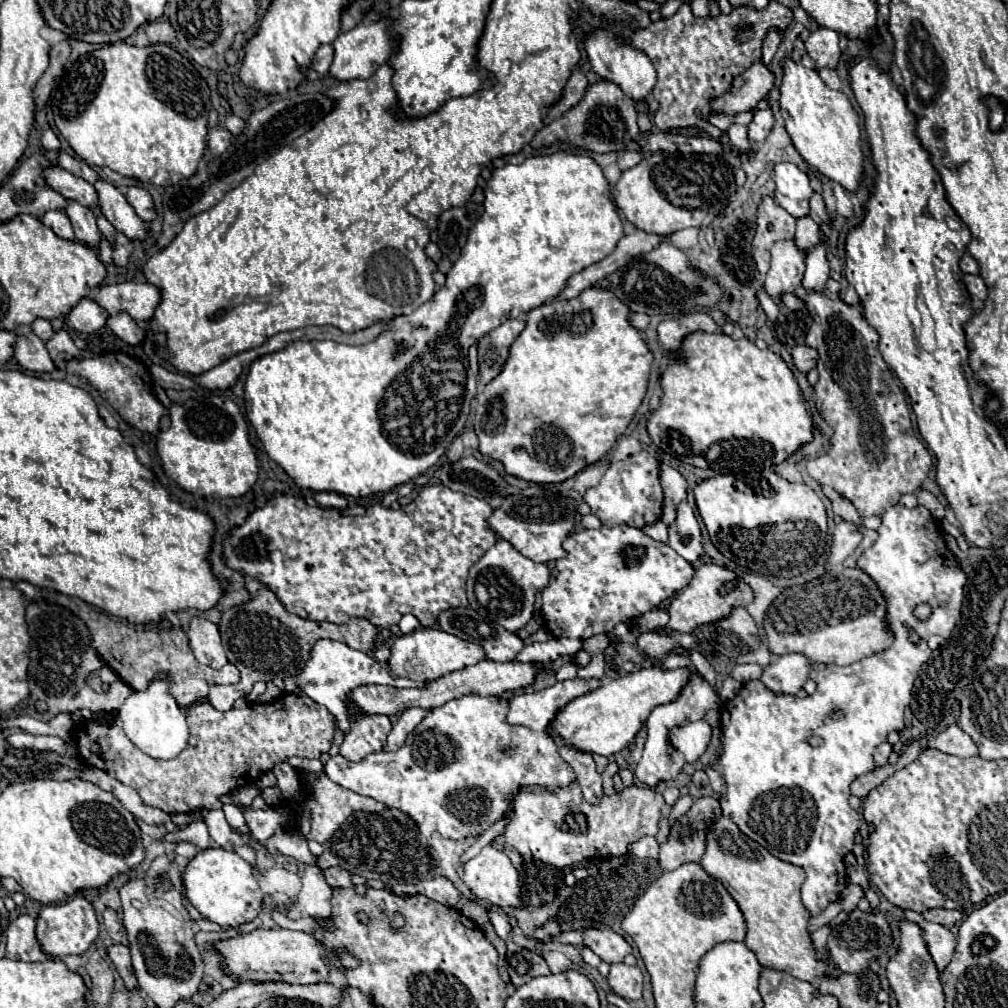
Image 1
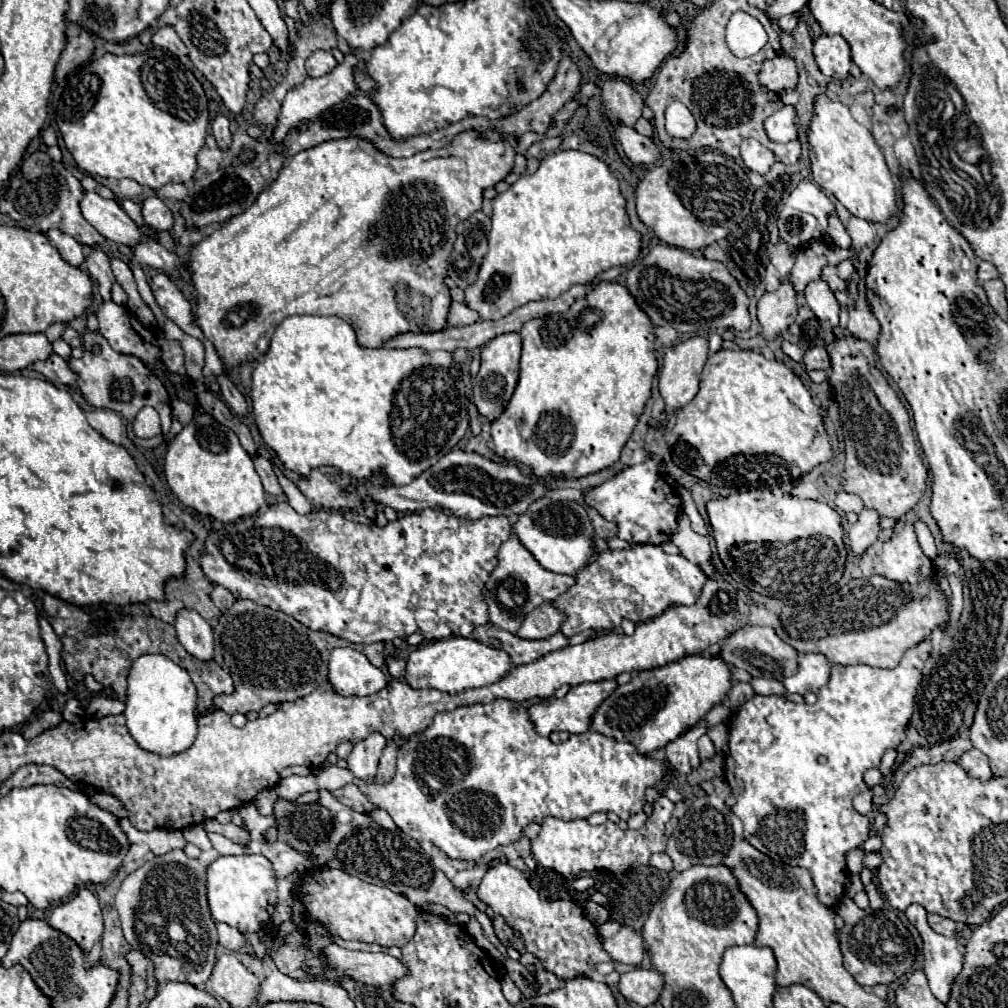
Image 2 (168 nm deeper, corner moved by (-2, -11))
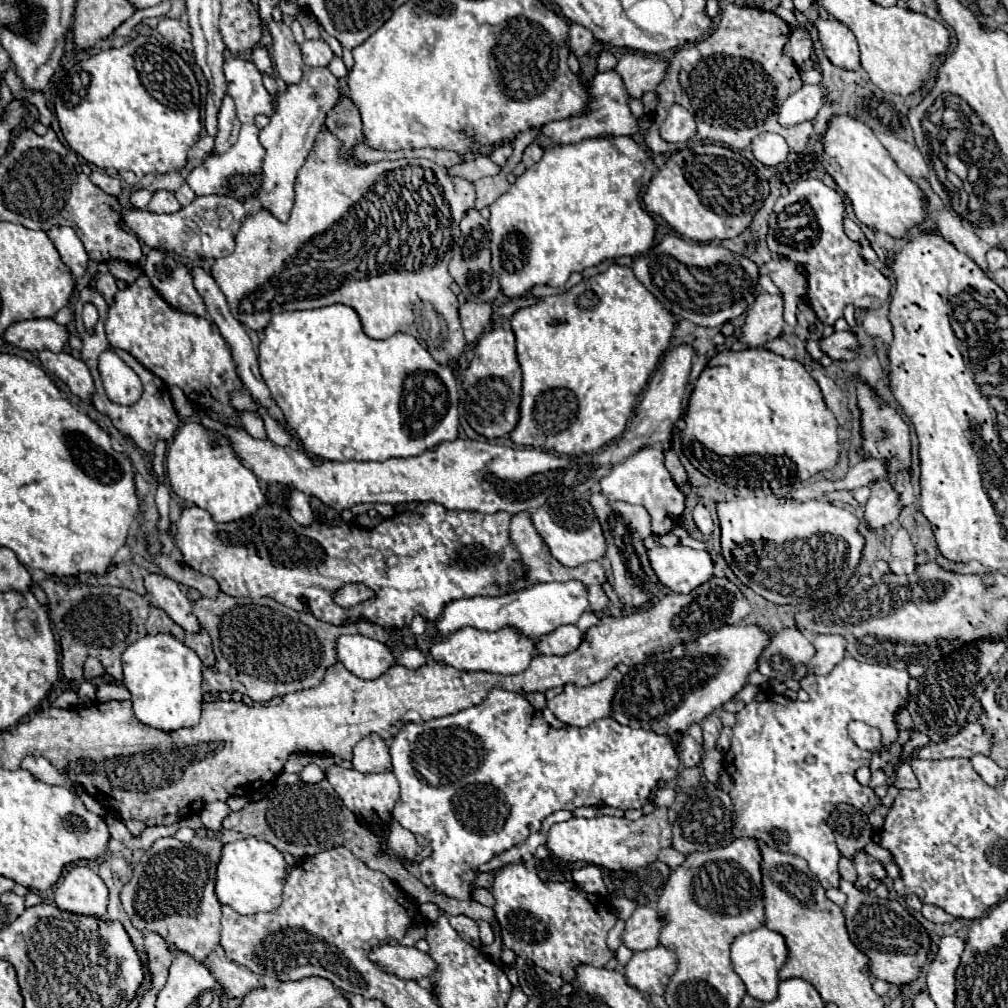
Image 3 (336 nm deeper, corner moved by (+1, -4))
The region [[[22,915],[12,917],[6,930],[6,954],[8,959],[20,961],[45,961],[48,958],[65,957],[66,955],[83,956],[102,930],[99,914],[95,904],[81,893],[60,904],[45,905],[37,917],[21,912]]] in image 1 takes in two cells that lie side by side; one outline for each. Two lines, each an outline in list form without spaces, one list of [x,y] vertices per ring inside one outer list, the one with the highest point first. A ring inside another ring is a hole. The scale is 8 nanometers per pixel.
[[[81,893],[60,904],[45,905],[36,918],[36,937],[49,958],[73,954],[83,956],[103,928],[100,916],[95,911],[95,904]]]
[[[21,912],[22,915],[12,917],[11,923],[6,930],[6,954],[8,959],[19,959],[20,961],[45,961],[49,958],[42,950],[37,937],[37,918]]]

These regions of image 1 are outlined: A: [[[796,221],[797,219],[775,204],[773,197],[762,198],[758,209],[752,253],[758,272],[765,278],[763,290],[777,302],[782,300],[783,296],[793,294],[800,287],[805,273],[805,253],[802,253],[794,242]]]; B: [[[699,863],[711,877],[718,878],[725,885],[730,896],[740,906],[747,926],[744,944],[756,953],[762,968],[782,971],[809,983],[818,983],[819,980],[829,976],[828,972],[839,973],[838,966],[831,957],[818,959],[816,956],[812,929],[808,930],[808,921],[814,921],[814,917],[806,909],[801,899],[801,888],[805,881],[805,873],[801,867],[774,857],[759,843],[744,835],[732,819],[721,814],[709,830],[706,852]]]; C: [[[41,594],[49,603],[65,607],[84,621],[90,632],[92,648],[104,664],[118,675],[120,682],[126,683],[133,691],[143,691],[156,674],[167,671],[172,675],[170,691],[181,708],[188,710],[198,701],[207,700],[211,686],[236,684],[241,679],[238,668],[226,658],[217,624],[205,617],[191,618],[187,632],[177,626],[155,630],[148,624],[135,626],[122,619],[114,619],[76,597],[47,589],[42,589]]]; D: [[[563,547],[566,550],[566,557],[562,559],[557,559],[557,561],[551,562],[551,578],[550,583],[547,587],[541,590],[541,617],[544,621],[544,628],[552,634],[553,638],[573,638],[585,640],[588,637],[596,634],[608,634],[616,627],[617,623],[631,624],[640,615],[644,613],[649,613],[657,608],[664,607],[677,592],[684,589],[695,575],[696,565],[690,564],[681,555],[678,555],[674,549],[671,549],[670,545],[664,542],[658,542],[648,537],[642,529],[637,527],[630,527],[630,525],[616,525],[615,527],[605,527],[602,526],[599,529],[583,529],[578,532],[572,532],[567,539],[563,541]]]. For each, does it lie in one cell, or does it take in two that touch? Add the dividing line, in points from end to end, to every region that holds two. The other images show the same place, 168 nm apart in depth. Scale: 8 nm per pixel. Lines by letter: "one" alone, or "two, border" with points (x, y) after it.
A: two, border (793, 240), (778, 240), (770, 248), (769, 267), (764, 275)
B: one
C: two, border (187, 632), (186, 639), (189, 649), (201, 663), (216, 669), (228, 663)
D: one

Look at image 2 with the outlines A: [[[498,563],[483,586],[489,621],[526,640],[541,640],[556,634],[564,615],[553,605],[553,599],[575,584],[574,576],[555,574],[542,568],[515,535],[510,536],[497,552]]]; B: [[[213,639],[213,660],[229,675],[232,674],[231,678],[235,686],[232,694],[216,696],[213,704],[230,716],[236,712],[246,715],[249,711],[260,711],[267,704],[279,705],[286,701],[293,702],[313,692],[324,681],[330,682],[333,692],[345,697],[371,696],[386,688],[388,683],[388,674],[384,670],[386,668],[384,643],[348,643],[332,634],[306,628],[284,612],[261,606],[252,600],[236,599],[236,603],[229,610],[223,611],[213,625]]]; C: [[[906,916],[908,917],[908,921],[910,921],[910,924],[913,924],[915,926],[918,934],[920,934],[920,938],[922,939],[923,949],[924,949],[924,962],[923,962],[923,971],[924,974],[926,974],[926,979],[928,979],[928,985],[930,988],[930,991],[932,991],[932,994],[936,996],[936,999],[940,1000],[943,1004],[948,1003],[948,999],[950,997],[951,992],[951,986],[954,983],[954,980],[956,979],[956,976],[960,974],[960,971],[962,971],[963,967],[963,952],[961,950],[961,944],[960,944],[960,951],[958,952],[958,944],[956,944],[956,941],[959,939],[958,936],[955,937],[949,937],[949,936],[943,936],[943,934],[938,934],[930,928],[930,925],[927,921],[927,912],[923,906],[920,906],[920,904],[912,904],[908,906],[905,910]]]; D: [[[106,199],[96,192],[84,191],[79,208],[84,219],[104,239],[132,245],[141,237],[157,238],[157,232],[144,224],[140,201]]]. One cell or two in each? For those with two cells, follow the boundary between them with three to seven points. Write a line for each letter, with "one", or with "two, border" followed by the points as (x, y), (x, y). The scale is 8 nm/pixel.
A: two, border (552, 601), (545, 600), (531, 611), (516, 630), (516, 634)
B: two, border (383, 669), (373, 665), (360, 651), (349, 646), (340, 646), (328, 655), (327, 680)
C: one
D: two, border (119, 203), (123, 211), (136, 224), (140, 227), (144, 225)

